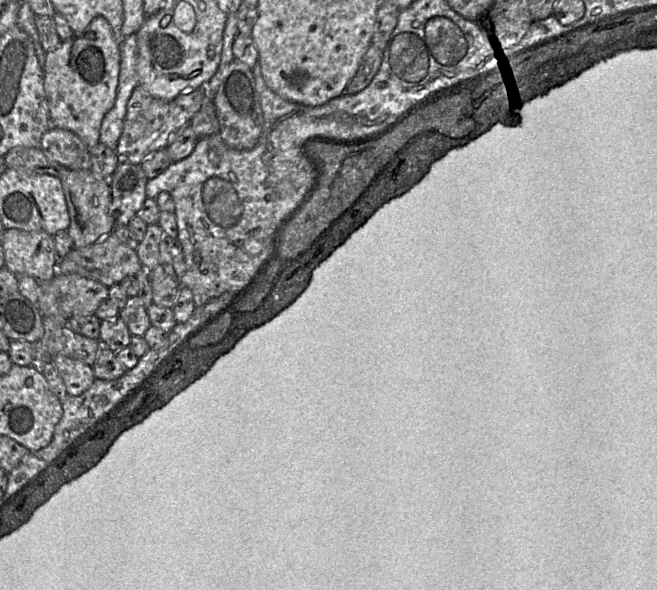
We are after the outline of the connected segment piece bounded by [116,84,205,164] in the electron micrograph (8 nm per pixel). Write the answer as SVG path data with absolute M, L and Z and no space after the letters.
M140 84L136 86L128 101L124 128L116 148L119 164L141 164L154 152L166 149L189 126L204 98L205 86L182 93L172 100L156 98Z

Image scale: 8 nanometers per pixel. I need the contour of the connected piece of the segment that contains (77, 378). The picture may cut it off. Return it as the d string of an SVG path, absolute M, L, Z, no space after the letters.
M62 354L52 358L67 390L68 395L83 393L93 383L95 376L92 365Z

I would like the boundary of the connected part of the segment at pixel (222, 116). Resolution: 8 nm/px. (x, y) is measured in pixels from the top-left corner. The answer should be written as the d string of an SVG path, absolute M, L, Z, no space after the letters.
M234 59L214 96L214 105L220 125L219 134L224 142L235 150L252 149L260 138L264 122L253 70Z

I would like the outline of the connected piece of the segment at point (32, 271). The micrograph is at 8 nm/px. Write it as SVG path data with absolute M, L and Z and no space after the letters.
M5 229L1 240L4 267L15 275L29 275L48 281L56 273L59 257L53 236L44 231Z

